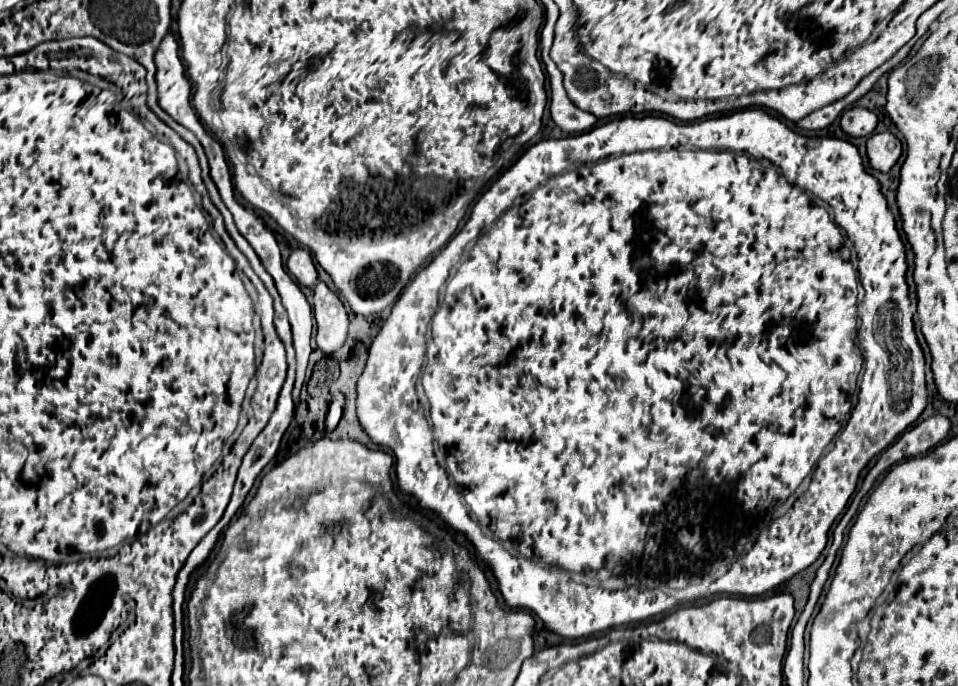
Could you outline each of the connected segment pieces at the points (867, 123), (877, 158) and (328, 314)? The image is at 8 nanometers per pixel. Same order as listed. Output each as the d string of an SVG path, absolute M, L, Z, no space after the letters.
M853 107L843 111L841 121L839 121L843 133L847 133L849 137L865 137L871 135L875 125L877 125L877 115L869 109L861 109L861 107Z
M891 133L873 135L867 141L867 157L873 169L881 173L889 173L889 169L901 157L901 141Z
M323 281L315 285L313 315L317 321L317 349L325 355L341 349L347 339L347 311L341 299Z

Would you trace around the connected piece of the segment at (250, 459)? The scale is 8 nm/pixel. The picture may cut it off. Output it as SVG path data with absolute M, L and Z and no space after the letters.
M269 421L267 427L263 429L263 433L253 441L251 449L245 453L243 463L239 467L239 475L235 481L235 489L231 495L231 501L227 505L227 509L231 507L231 513L243 505L249 489L253 487L257 475L261 473L261 469L275 457L277 449L279 449L279 425L275 425L275 421Z

